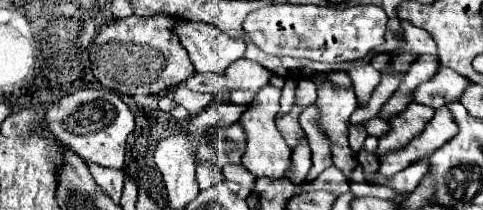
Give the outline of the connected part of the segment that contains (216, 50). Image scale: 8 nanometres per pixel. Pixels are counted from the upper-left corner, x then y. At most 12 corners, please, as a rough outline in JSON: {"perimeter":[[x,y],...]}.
{"perimeter":[[177,21],[195,71],[225,73],[245,53],[215,25]]}

